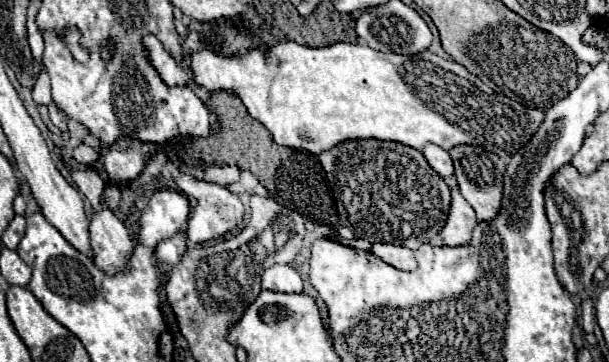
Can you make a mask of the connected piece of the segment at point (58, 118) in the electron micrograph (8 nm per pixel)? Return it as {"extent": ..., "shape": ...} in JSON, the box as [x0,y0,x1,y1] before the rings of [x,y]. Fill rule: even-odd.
{"extent":[49,103,67,131],"shape":[[[55,103],[49,105],[49,117],[51,117],[53,125],[57,125],[61,131],[67,131],[67,119],[65,119],[65,115],[55,107]]]}

